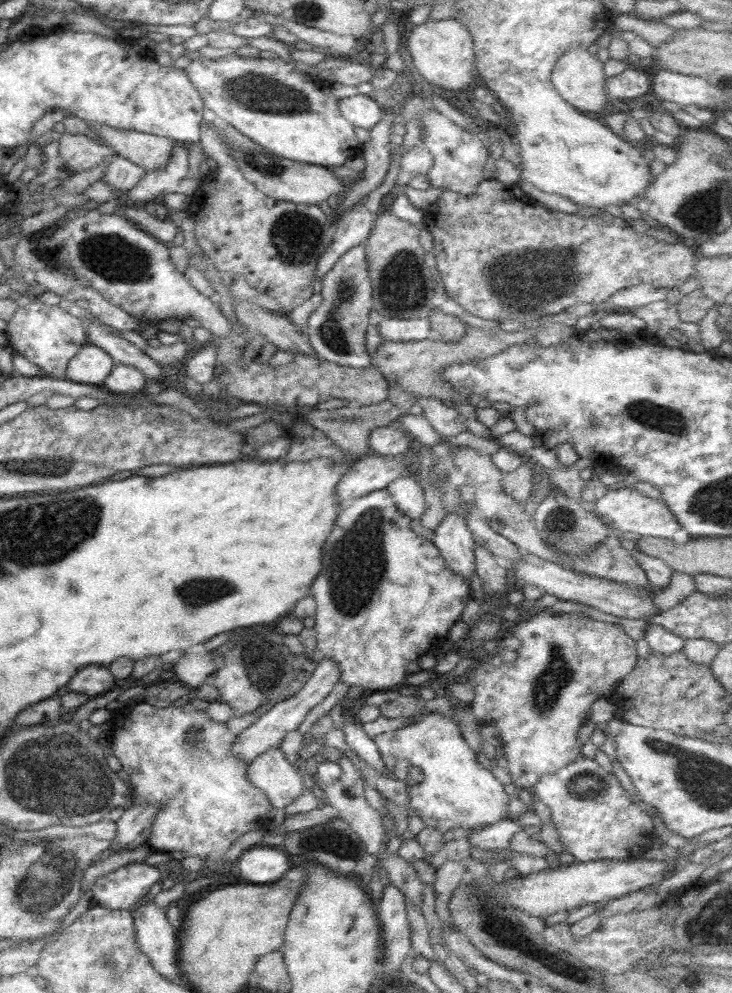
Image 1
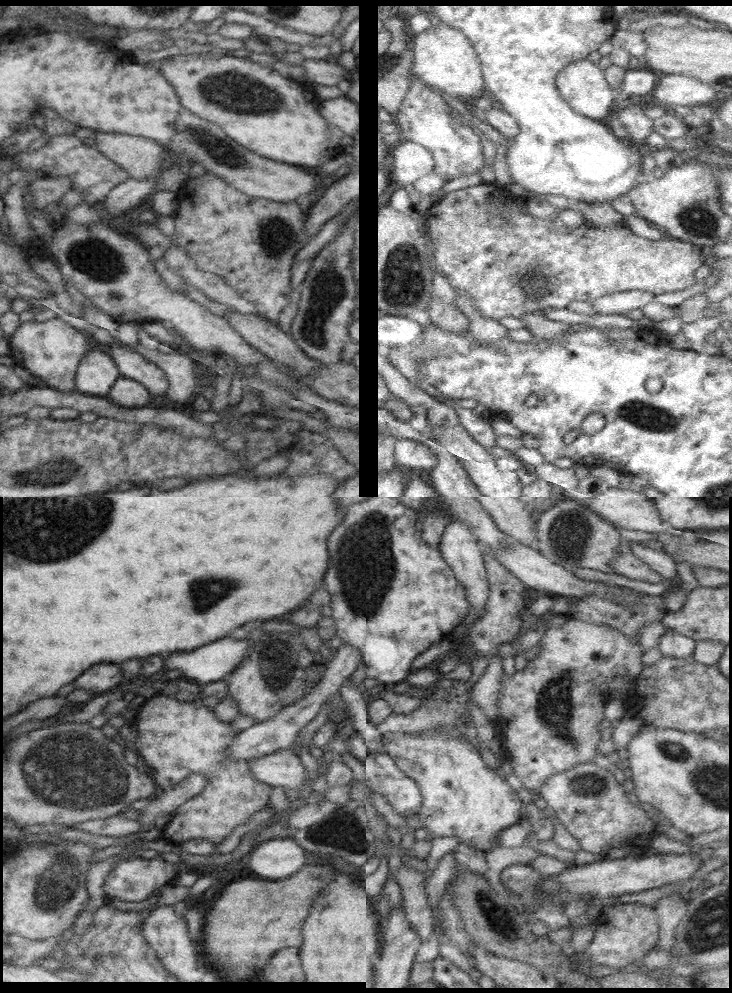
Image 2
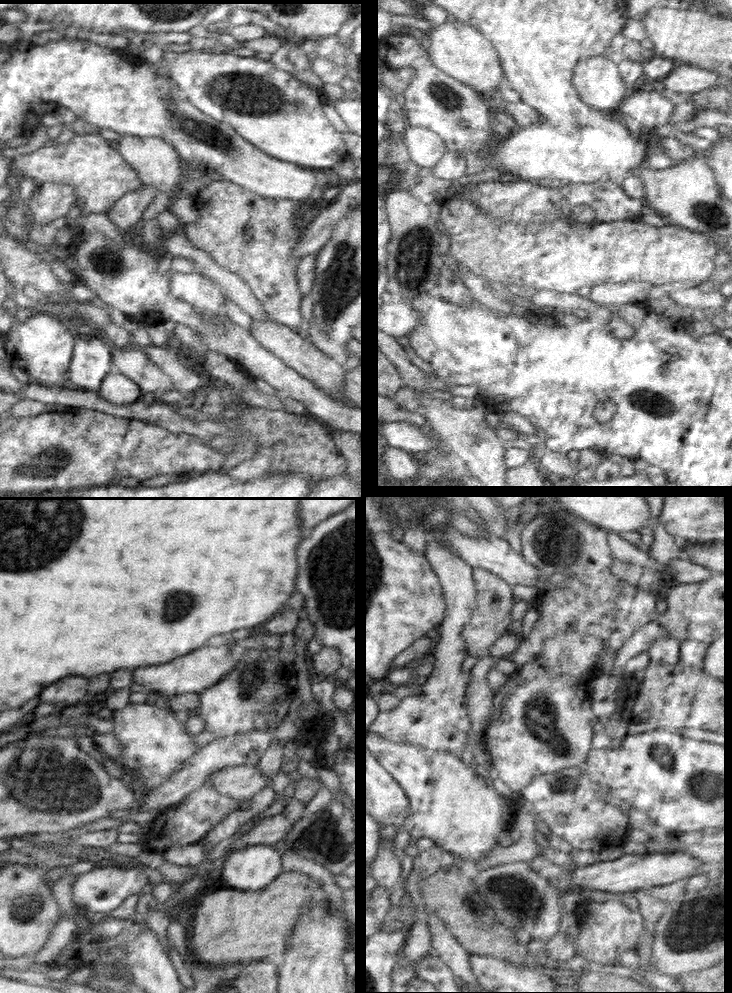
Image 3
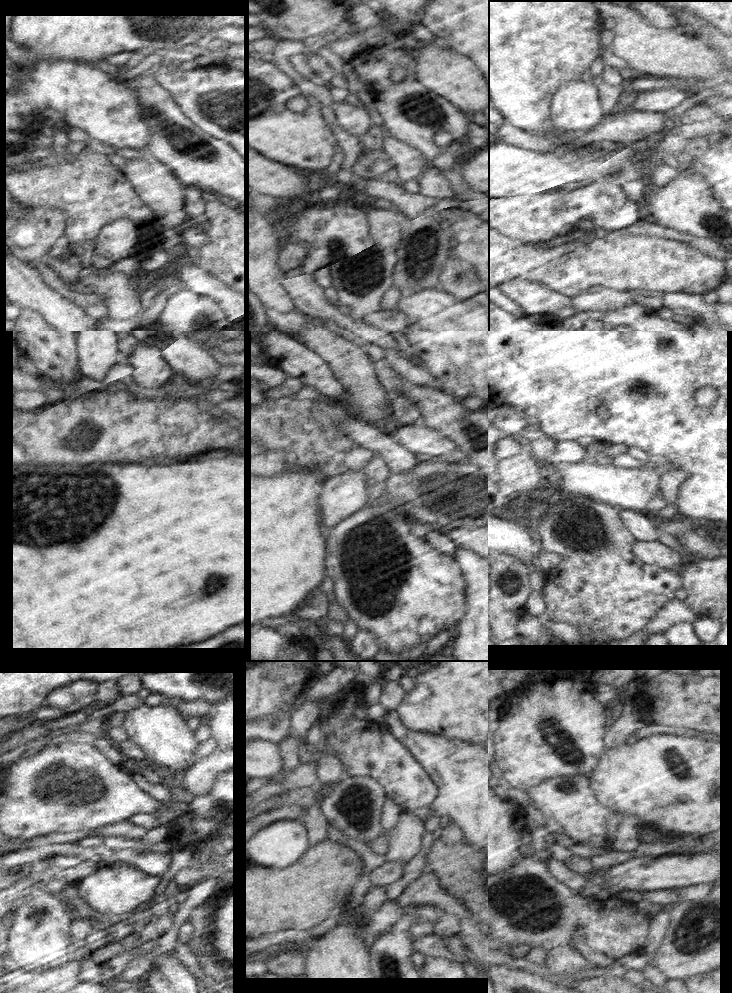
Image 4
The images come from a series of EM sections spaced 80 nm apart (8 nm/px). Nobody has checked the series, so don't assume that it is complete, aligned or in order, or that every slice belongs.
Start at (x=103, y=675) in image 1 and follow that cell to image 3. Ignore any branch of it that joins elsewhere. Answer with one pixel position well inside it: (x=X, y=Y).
(x=63, y=694)

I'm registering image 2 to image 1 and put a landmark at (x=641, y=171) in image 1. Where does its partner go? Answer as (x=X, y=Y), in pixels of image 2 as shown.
(x=641, y=172)

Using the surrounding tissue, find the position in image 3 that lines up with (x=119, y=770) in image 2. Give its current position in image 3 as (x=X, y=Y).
(x=93, y=780)

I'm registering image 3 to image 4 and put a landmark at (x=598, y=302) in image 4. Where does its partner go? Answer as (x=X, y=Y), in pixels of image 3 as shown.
(x=594, y=296)

